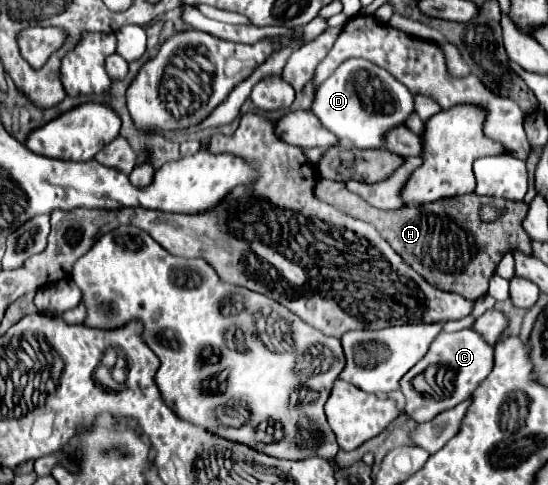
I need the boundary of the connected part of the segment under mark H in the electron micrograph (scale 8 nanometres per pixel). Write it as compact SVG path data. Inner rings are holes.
M319 179L315 193L339 211L375 225L381 237L385 237L385 241L389 241L389 245L431 285L437 285L445 291L461 293L471 301L487 293L489 279L505 253L523 251L525 255L531 255L531 237L523 229L523 219L529 205L523 201L481 197L469 193L465 197L441 199L427 205L409 205L399 211L381 211L371 207L359 195L351 193L343 181ZM483 205L495 205L507 211L503 219L495 221L493 225L485 225L479 219L479 209Z

